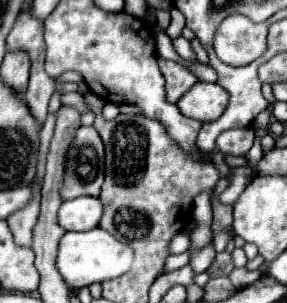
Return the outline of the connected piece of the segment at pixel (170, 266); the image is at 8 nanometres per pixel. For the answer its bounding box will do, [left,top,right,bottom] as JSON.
[165,251,189,273]

